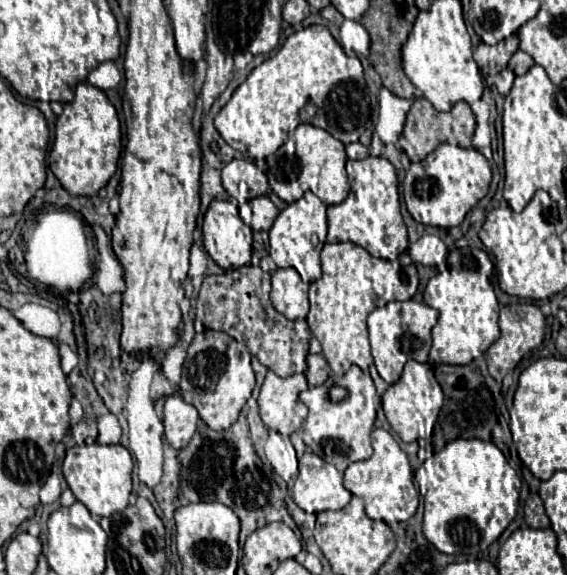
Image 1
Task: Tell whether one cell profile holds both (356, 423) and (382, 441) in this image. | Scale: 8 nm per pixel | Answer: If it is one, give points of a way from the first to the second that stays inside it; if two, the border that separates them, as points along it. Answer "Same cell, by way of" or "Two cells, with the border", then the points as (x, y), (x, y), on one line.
Two cells, with the border (344, 472), (351, 463), (364, 461), (371, 457), (373, 448), (370, 436), (374, 428)

